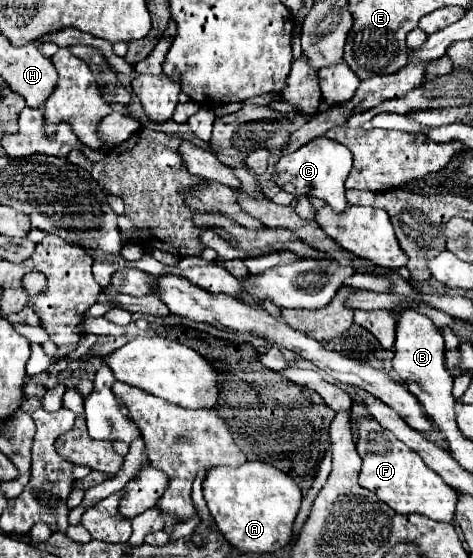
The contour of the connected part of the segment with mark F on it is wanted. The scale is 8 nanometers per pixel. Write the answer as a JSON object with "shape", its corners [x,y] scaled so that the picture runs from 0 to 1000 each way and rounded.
{"shape":[[[789,749],[755,753],[755,814],[767,824],[759,849],[759,867],[797,885],[818,907],[844,921],[894,921],[911,932],[958,935],[958,918],[966,903],[966,882],[920,849],[882,810],[865,806],[848,789],[839,789],[818,767],[810,767]]]}

